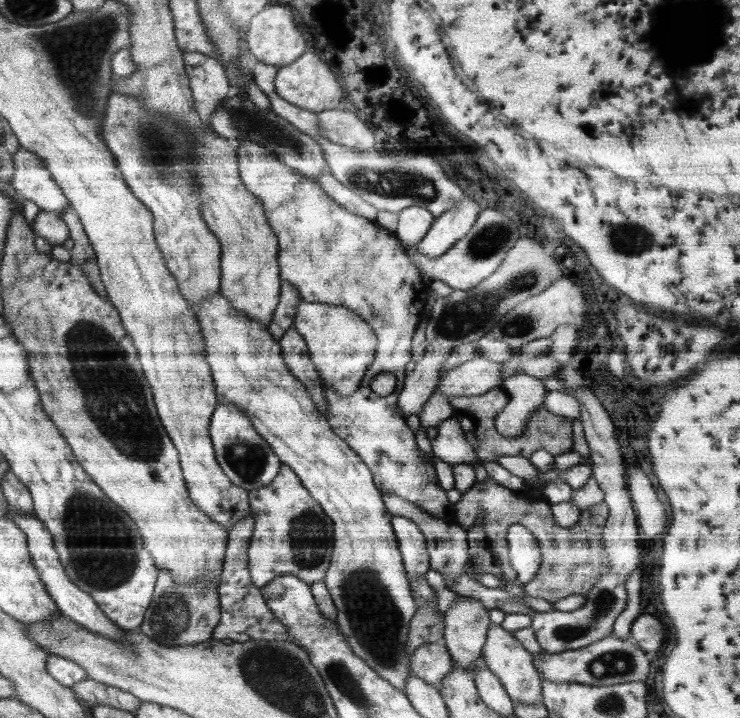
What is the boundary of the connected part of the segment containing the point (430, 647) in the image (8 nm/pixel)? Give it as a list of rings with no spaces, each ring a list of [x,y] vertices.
[[[443,639],[416,648],[410,658],[412,675],[438,687],[453,670],[453,660]]]

